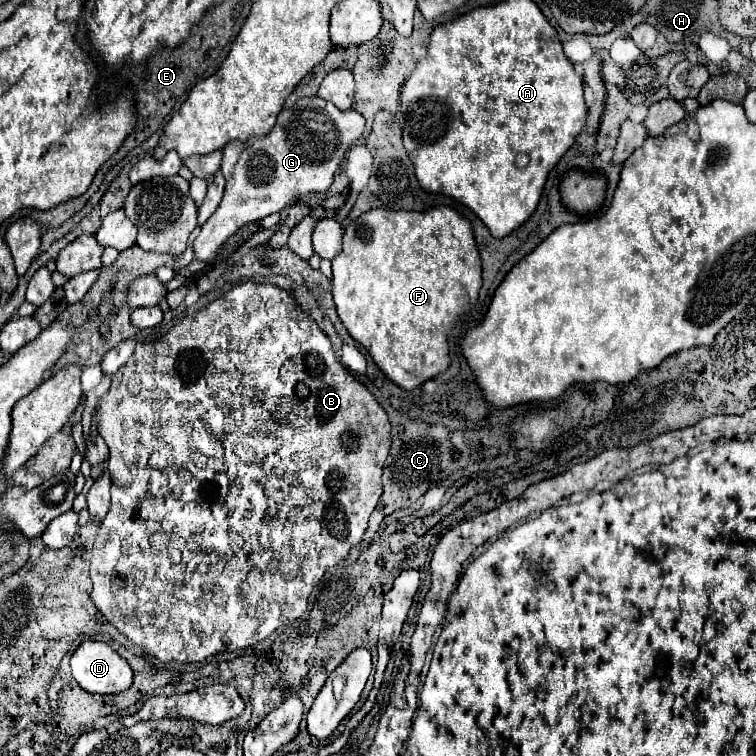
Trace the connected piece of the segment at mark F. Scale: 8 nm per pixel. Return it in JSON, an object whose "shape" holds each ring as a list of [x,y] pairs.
{"shape":[[[434,206],[424,212],[368,210],[348,224],[342,252],[332,260],[332,296],[342,324],[368,350],[378,368],[404,390],[414,390],[448,370],[448,334],[460,316],[476,306],[480,286],[480,252],[472,224],[450,206]]]}

